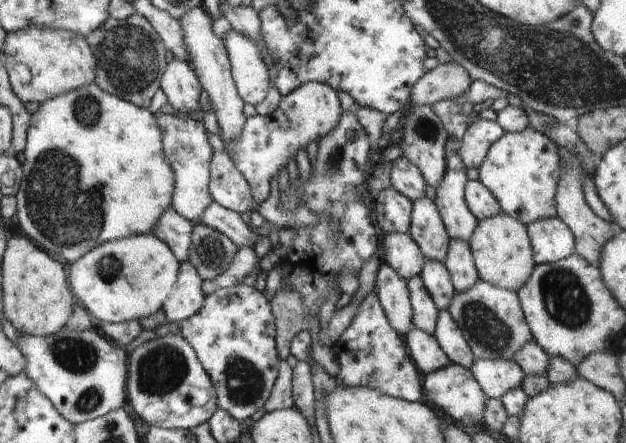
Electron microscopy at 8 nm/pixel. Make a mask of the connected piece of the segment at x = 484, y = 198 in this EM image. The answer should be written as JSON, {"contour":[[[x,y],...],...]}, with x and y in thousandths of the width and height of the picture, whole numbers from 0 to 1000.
{"contour":[[[765,404],[746,409],[741,445],[749,474],[764,499],[778,497],[784,488],[802,481],[794,449]]]}

